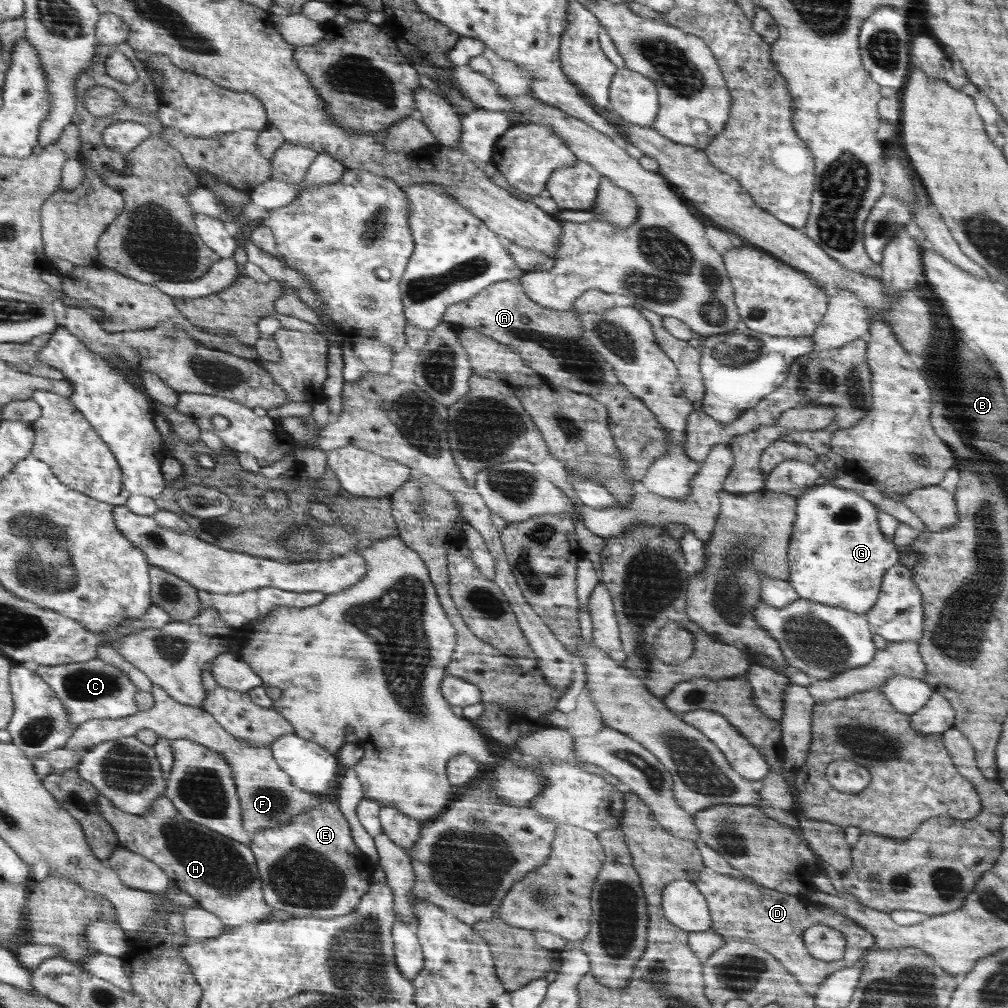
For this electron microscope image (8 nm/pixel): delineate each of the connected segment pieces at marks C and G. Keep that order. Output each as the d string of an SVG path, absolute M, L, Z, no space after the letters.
M98 657L86 662L72 662L58 666L33 665L36 674L41 675L66 705L71 724L78 726L96 719L115 719L130 716L136 712L134 694L138 688L120 669L104 663Z
M832 483L813 485L796 493L796 516L787 552L789 583L799 597L828 606L840 606L865 615L874 606L885 572L899 562L897 546L883 535L878 524L877 506L855 491Z

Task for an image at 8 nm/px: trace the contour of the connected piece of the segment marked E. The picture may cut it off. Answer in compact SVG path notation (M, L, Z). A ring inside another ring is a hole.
M358 744L342 746L336 752L339 759L339 770L335 773L335 779L324 793L316 794L320 801L316 807L306 811L299 817L292 819L292 823L278 828L260 830L252 834L251 850L257 858L260 879L263 880L263 894L267 905L272 910L282 910L293 917L316 917L329 919L332 917L344 917L354 912L362 902L362 898L369 893L374 884L371 879L373 866L368 864L368 856L364 856L358 846L352 842L350 828L346 818L338 810L338 782L342 772L352 768L362 758L362 748Z

